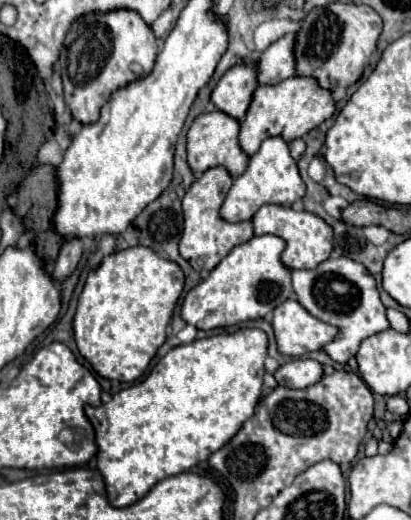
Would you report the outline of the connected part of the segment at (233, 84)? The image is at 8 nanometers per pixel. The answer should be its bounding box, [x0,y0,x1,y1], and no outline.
[212,61,258,119]

